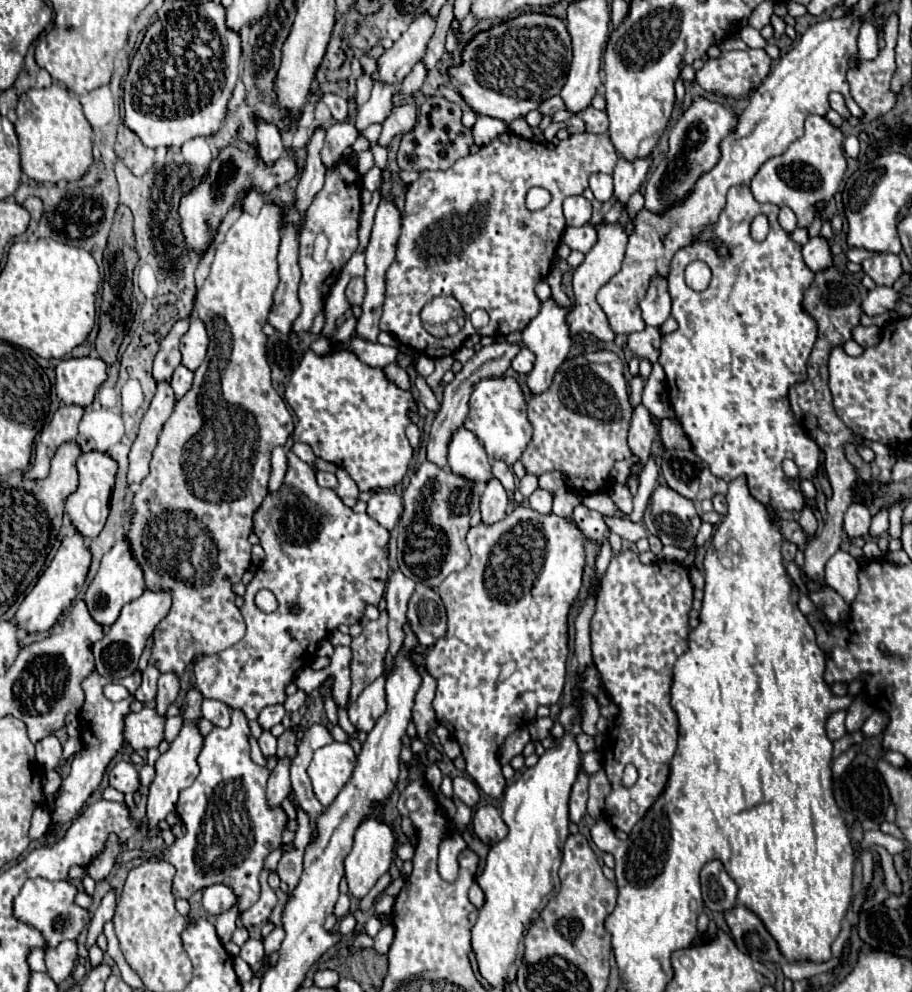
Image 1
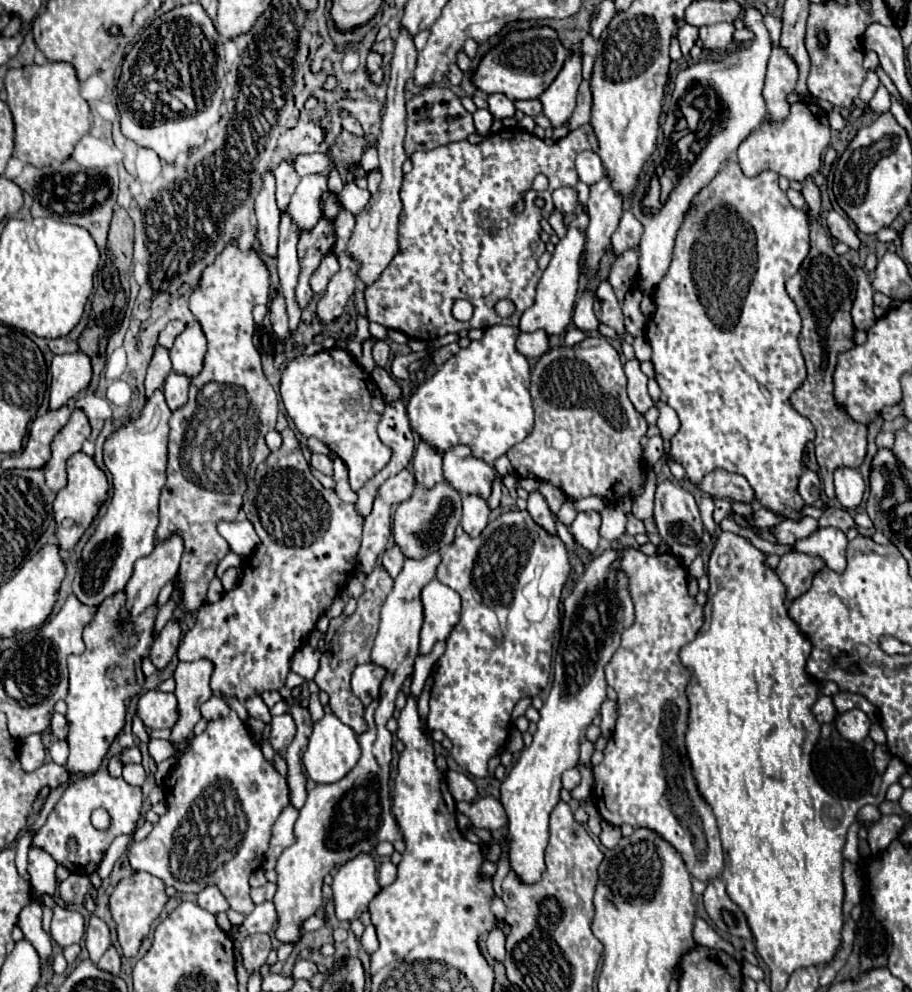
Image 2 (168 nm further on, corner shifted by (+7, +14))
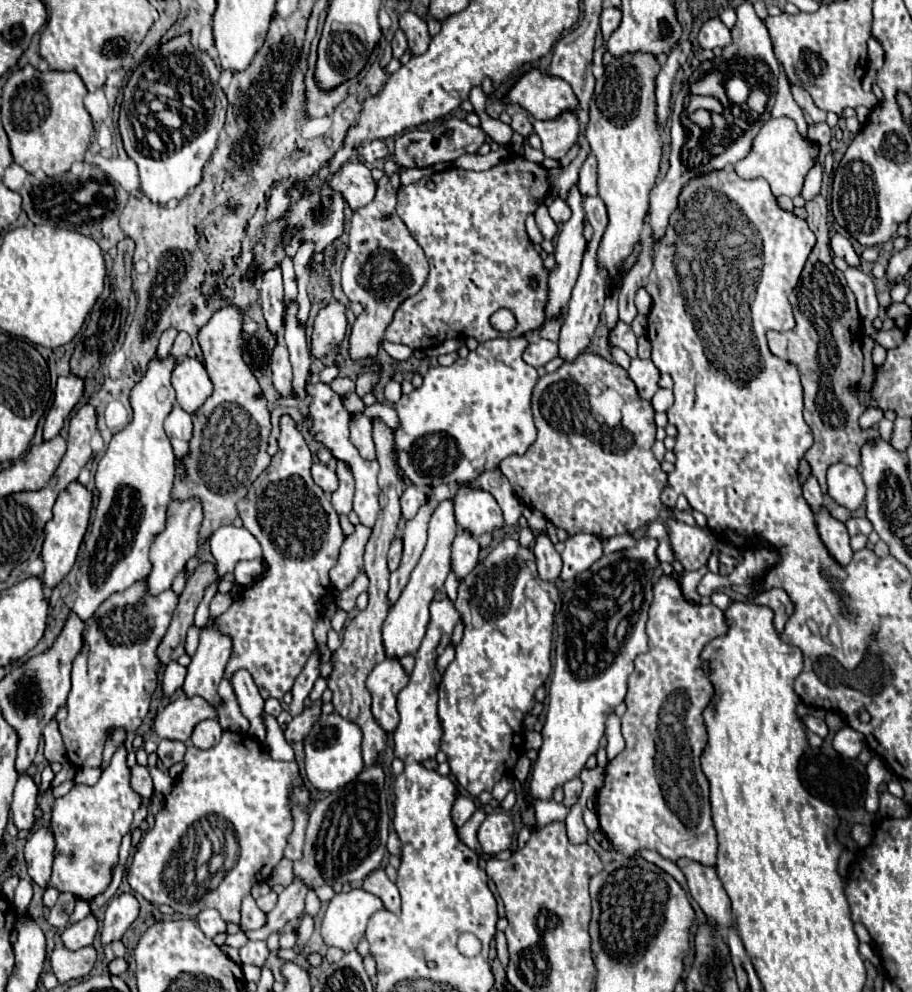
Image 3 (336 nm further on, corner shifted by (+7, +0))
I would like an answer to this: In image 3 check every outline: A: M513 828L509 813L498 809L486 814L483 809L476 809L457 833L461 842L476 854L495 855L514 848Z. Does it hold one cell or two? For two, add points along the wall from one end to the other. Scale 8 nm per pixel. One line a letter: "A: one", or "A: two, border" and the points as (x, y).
A: two, border (486, 814), (476, 831), (482, 851)

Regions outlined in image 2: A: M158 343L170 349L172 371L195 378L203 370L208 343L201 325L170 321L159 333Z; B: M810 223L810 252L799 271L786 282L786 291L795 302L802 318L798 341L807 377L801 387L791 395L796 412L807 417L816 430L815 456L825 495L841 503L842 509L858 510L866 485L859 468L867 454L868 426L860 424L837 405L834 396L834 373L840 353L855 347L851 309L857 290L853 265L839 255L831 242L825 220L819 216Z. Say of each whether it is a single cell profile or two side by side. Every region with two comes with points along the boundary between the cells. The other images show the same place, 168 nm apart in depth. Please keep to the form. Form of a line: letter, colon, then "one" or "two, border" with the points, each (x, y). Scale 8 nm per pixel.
A: two, border (186, 325), (174, 339), (171, 348)
B: two, border (857, 469), (855, 467), (842, 466), (832, 473), (835, 499)

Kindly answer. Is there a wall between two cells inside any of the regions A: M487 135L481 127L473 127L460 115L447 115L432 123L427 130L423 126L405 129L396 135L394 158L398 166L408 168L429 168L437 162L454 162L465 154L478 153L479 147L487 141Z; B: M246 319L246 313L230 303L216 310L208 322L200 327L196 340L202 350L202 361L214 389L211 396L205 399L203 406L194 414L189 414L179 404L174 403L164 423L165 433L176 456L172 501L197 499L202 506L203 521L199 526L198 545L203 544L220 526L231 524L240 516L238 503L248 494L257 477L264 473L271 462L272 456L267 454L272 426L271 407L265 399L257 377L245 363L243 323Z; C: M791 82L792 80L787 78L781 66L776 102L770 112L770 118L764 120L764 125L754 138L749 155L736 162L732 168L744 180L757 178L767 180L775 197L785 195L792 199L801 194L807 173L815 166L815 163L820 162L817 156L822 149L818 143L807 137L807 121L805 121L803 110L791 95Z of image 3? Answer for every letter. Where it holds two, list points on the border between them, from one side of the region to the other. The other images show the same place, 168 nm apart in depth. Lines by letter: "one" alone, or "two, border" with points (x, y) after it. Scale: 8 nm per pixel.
A: one
B: two, border (192, 414), (192, 431), (186, 453), (176, 458)
C: two, border (770, 117), (780, 115), (789, 117), (794, 122), (798, 131), (806, 136)

